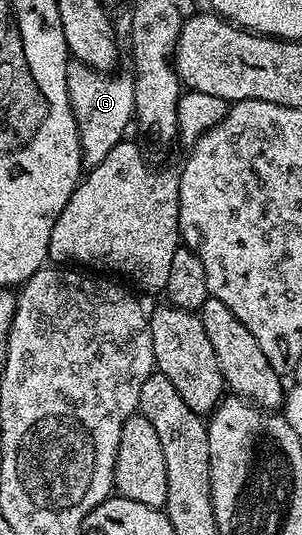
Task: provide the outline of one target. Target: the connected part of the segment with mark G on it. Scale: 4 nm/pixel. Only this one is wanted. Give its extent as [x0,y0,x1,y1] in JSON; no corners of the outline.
[66,61,134,167]

